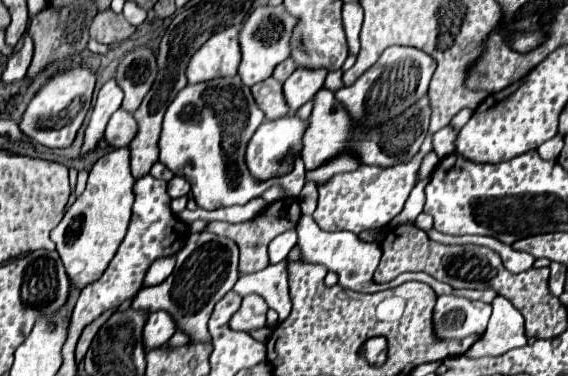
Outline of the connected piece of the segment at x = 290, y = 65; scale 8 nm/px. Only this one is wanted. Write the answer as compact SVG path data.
M287 58L287 60L283 60L281 64L277 64L275 66L275 70L273 70L273 78L275 80L279 80L279 82L285 82L293 72L295 72L295 62L291 60L291 58Z

